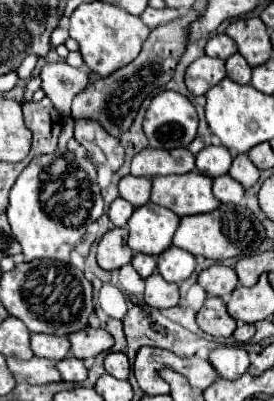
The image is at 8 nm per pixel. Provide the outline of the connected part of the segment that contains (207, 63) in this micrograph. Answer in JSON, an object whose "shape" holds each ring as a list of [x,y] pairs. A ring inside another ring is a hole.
{"shape":[[[203,55],[189,65],[185,73],[185,85],[191,95],[205,95],[223,77],[225,77],[225,61]]]}

